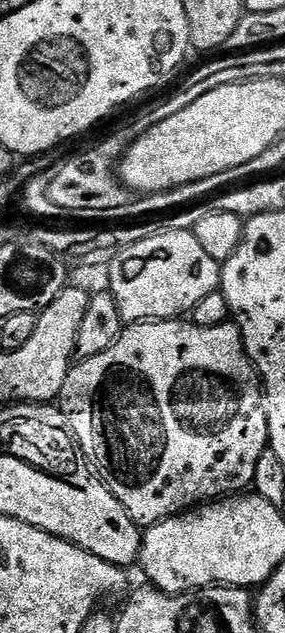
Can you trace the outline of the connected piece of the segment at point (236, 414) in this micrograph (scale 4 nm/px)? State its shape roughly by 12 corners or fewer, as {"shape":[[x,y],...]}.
{"shape":[[231,320],[125,325],[58,405],[141,528],[269,449]]}

